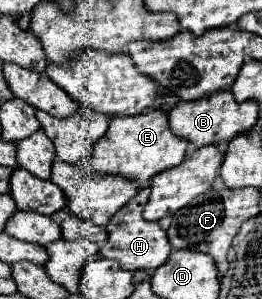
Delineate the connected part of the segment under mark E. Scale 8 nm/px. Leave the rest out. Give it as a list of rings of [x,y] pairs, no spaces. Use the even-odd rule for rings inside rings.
[[[148,109],[136,117],[112,117],[108,133],[94,145],[90,169],[106,175],[124,175],[146,187],[156,173],[182,163],[186,145],[182,137],[176,137],[168,129],[168,115],[162,109]]]

